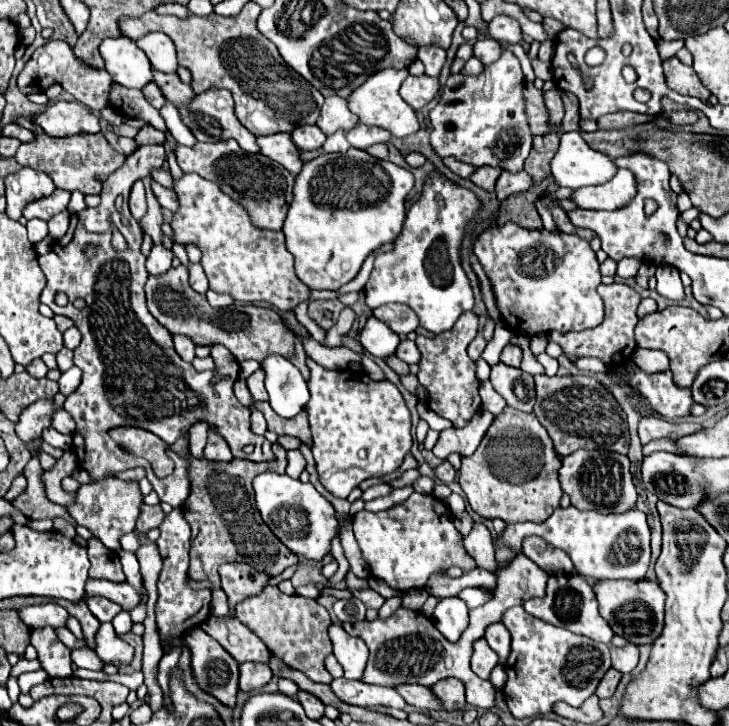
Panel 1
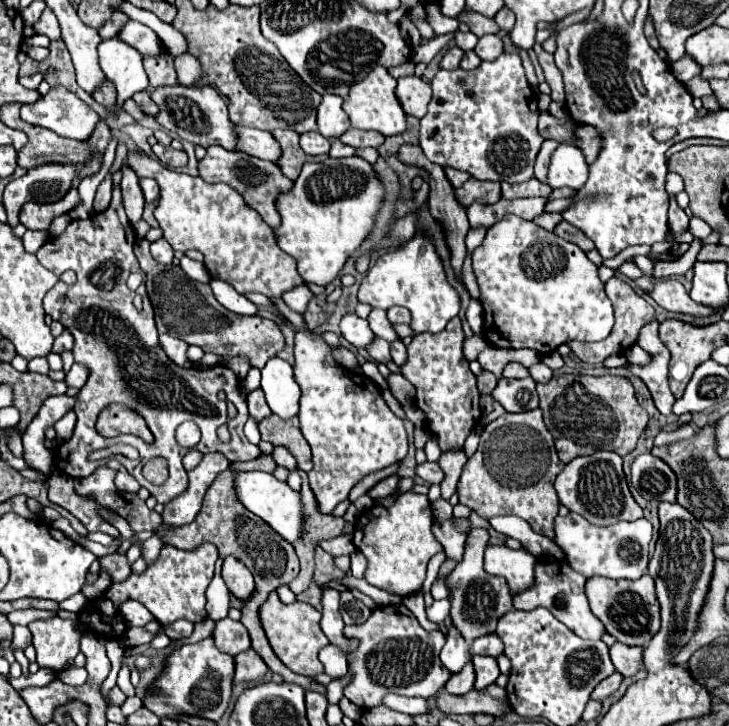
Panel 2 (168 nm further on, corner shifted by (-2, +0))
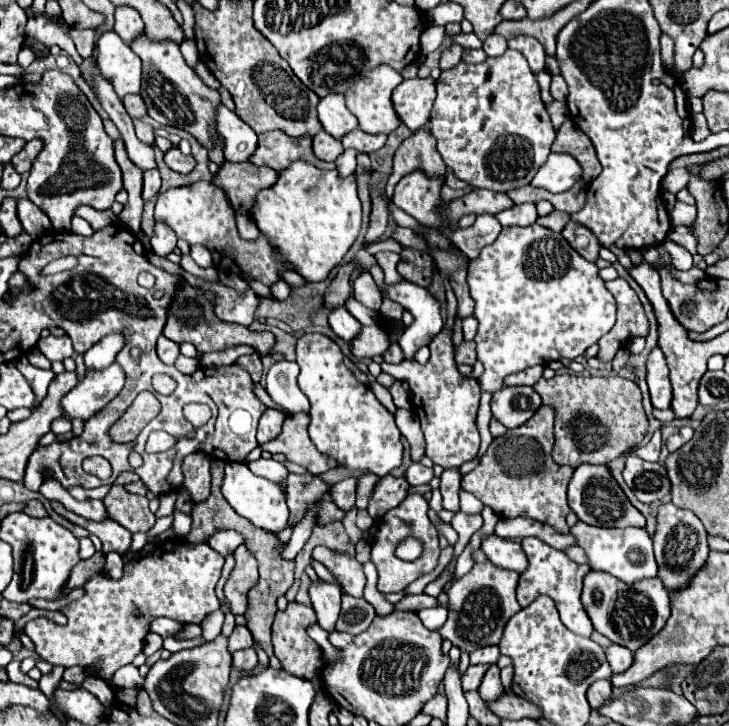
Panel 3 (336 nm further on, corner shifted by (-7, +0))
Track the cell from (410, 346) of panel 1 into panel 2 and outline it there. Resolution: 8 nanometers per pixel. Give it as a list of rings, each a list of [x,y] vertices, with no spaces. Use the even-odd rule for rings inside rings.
[[[400,339],[390,343],[390,357],[392,357],[392,361],[396,365],[404,365],[406,363],[406,347],[404,347],[404,343]]]

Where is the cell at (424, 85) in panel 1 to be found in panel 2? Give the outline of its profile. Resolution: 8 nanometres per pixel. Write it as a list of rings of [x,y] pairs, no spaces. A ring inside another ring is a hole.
[[[400,77],[398,87],[396,87],[396,97],[406,111],[406,115],[422,119],[426,115],[426,107],[432,99],[432,89],[430,83],[424,81],[422,77]]]

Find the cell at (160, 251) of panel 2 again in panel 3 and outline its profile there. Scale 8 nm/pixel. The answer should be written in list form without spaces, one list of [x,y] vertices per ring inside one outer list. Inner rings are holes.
[[[157,223],[155,233],[151,237],[151,247],[157,255],[167,257],[177,247],[177,237],[175,237],[175,233],[171,233],[171,229],[167,225]]]

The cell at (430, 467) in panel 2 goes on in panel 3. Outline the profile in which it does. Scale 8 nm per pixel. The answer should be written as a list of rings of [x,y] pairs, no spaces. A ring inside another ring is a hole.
[[[411,463],[411,467],[407,469],[407,475],[405,479],[411,483],[411,485],[423,485],[423,483],[429,483],[433,479],[433,469],[421,465],[421,463]]]

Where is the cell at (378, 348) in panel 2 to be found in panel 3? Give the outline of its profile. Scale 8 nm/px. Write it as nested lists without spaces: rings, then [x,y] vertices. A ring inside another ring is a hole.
[[[363,327],[361,333],[351,341],[353,355],[361,359],[383,355],[387,347],[389,347],[389,339],[383,327]]]

